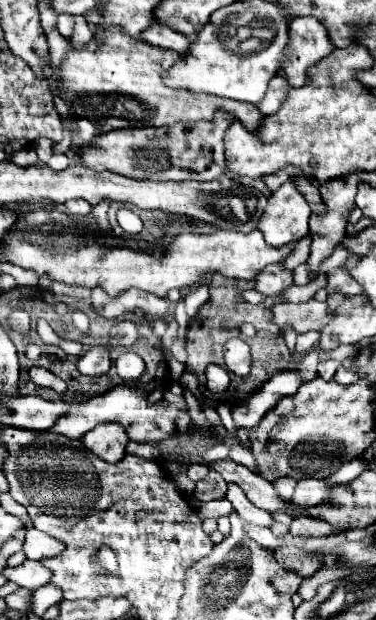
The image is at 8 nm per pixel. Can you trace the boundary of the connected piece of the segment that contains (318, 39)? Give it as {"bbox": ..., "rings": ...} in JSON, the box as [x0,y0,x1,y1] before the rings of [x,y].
{"bbox":[285,17,333,65],"rings":[[[297,17],[289,23],[289,43],[285,51],[293,53],[301,65],[317,65],[323,57],[333,51],[325,27],[315,17]]]}

